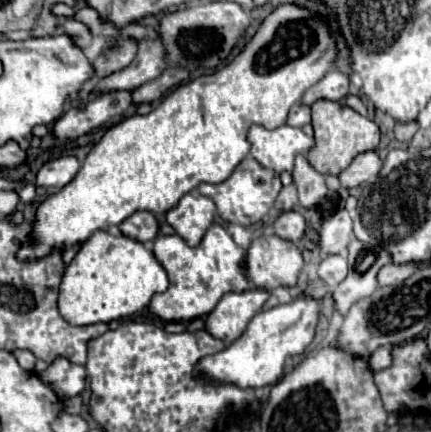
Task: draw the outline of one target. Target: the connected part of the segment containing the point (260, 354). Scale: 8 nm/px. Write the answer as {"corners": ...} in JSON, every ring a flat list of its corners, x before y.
{"corners":[[304,295,296,297,292,303,260,311,232,345,202,359,202,363,198,363,198,371,202,371,206,379,214,379,214,383,234,383,242,389,274,385,284,373,286,357,300,355,314,339,318,311,320,299,310,299]]}

